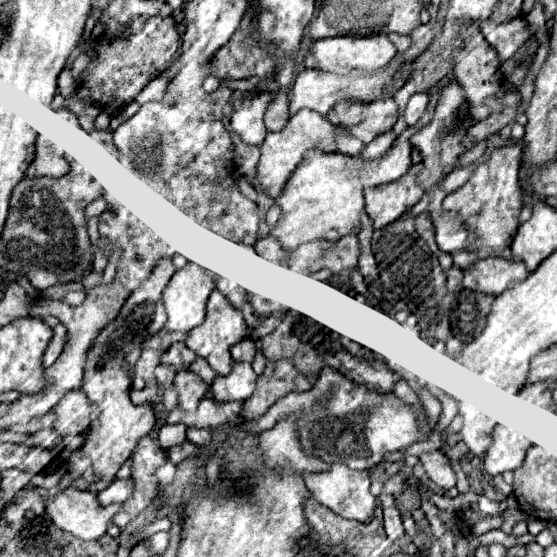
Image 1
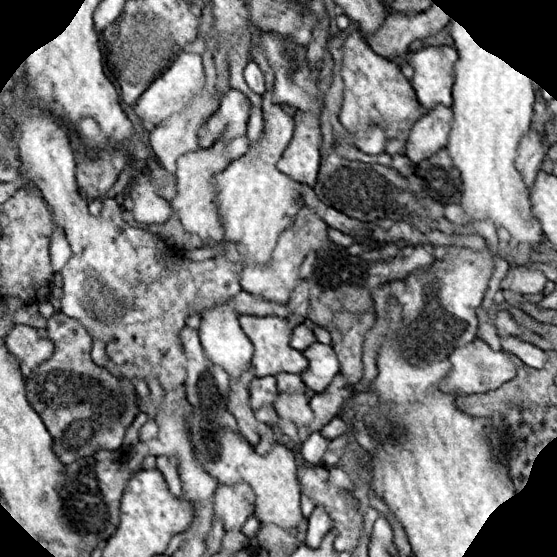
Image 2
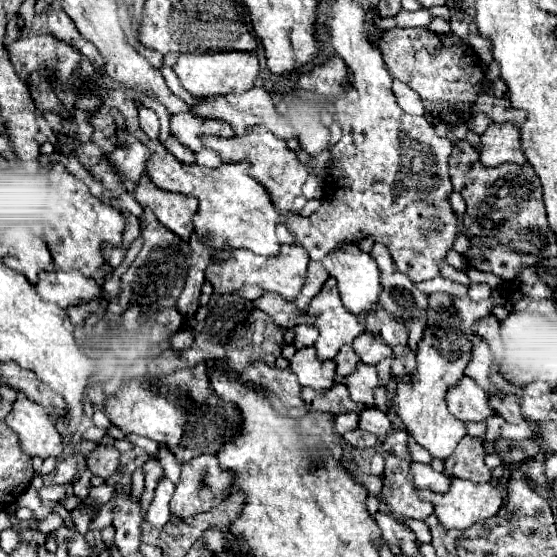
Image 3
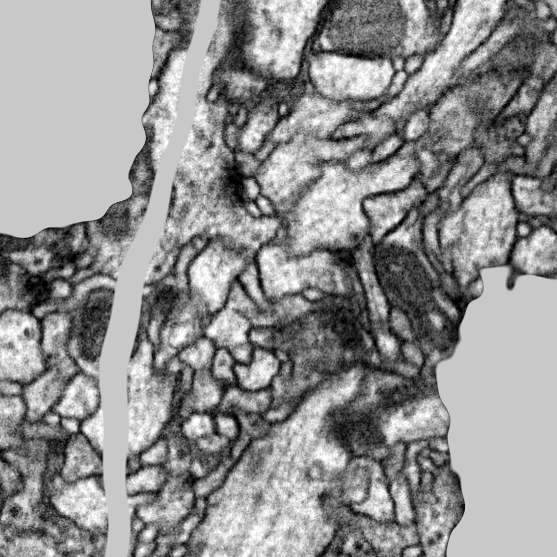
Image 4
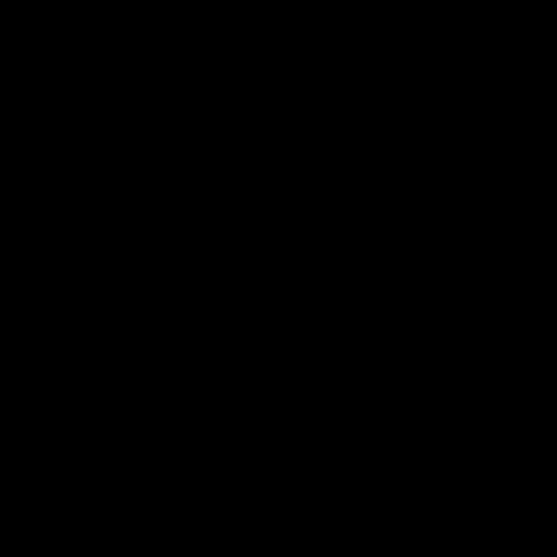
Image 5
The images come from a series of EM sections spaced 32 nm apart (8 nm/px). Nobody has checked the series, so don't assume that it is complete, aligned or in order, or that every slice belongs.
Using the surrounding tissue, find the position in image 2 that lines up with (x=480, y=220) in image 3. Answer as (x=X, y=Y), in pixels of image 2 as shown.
(x=96, y=384)

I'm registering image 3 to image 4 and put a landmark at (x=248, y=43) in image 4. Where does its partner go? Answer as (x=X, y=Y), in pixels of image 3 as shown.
(x=318, y=41)

